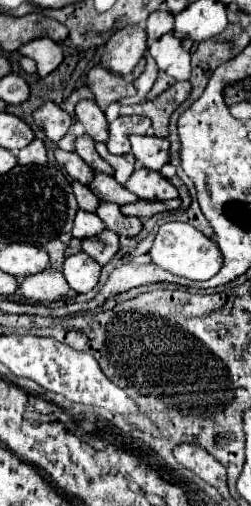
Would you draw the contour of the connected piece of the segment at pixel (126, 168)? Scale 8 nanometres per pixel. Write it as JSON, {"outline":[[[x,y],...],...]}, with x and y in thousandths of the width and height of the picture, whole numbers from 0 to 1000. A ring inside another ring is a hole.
{"outline":[[[382,283],[382,298],[406,306],[406,314],[422,318],[422,322],[438,322],[446,330],[454,330],[454,354],[470,358],[470,362],[502,362],[502,354],[518,350],[518,342],[534,338],[534,322],[542,322],[542,314],[510,302],[510,306],[446,306],[446,302],[430,302],[422,298],[422,287],[414,283]]]}

